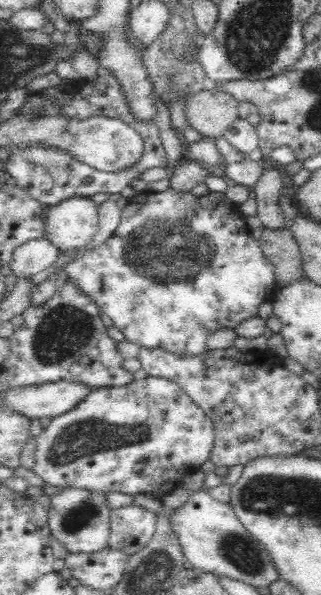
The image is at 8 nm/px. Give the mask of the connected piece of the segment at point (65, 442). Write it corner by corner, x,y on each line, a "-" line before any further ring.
148,376
125,386
97,388
75,410
52,418
35,439
32,471
51,486
147,494
162,502
162,498
182,485
186,474
210,460
215,441
214,422
176,382

